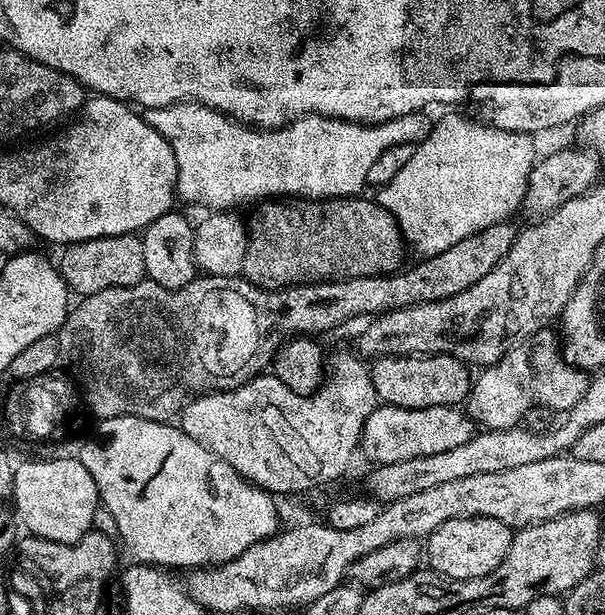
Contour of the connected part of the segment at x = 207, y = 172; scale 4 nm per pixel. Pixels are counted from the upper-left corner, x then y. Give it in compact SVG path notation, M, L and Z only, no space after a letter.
M178 101L174 105L166 107L154 107L153 109L143 110L142 116L146 123L150 123L150 127L154 127L154 131L158 131L158 135L162 135L162 139L166 139L166 143L170 143L170 147L174 151L174 159L178 167L178 175L176 176L176 192L179 200L182 202L189 201L192 205L205 205L208 211L232 211L243 201L252 201L251 203L259 203L265 199L327 199L329 197L354 197L365 192L368 180L366 174L370 172L371 165L378 160L378 155L382 155L382 151L387 151L390 147L398 147L399 145L419 145L422 139L426 139L426 135L430 135L434 121L428 118L427 112L421 111L411 113L410 115L398 115L398 119L390 119L384 121L380 125L361 125L359 121L343 121L337 117L299 117L297 121L291 121L287 127L283 129L257 129L241 125L239 121L234 121L224 113L218 112L205 105L199 105L197 101Z

